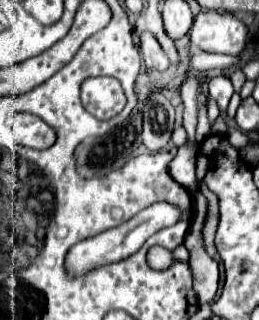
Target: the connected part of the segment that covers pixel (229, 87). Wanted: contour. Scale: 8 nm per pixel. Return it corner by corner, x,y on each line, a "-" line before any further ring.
227,76
211,78
211,82
209,82
209,96
219,104
221,110
227,110
227,104
229,104
233,92
235,92
233,84
231,84
231,80

